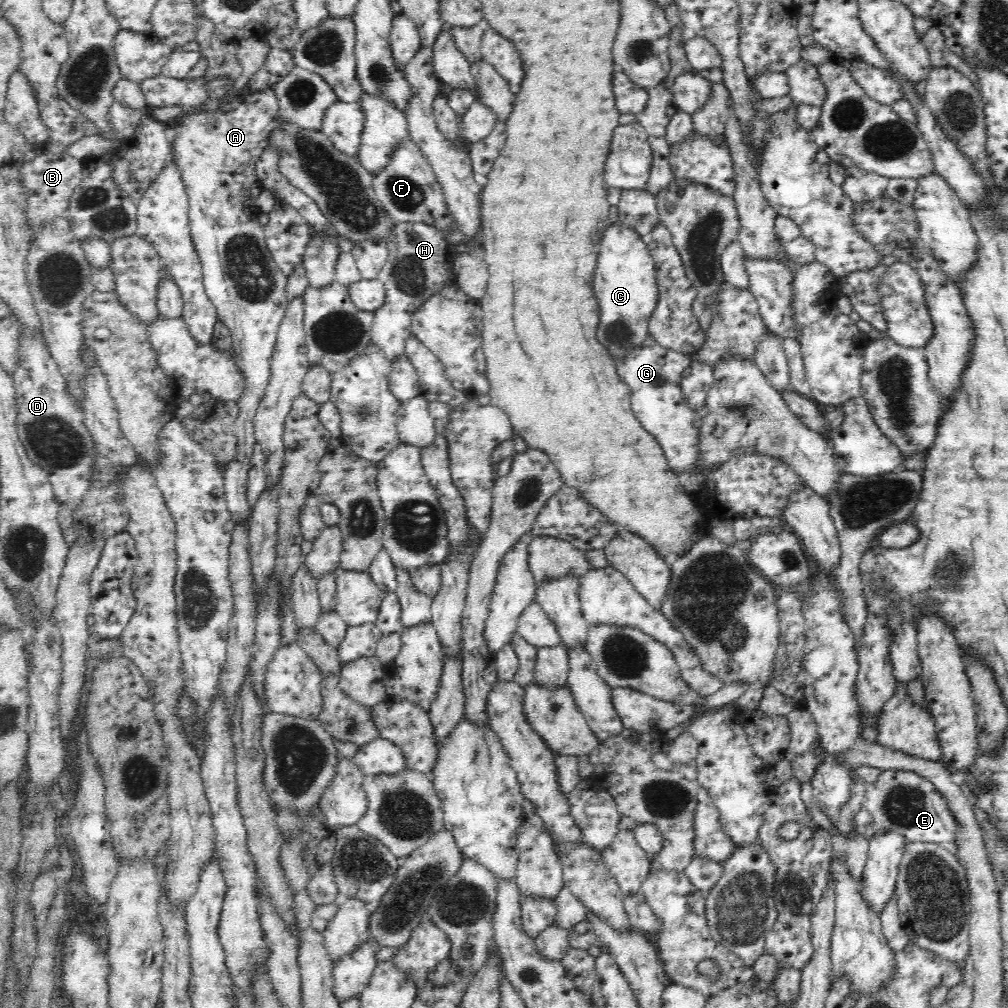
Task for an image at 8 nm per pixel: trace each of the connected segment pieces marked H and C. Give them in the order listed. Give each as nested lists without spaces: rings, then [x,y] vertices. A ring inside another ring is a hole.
[[[399,222],[391,228],[387,240],[388,260],[377,277],[386,289],[384,304],[374,313],[371,341],[380,348],[386,359],[393,361],[405,354],[405,344],[410,336],[414,312],[430,296],[443,292],[455,284],[452,248],[445,242],[442,233],[426,223]]]
[[[619,221],[606,224],[601,242],[598,268],[592,281],[600,304],[596,338],[610,351],[618,366],[618,362],[624,360],[632,348],[642,346],[642,342],[649,337],[649,322],[659,299],[656,263],[642,237]]]

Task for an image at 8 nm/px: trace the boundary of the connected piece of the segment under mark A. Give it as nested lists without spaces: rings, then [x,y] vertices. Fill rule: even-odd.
[[[272,88],[244,92],[227,101],[216,113],[190,112],[182,115],[182,120],[174,123],[169,129],[175,164],[182,174],[189,204],[189,225],[191,237],[199,255],[203,270],[203,283],[206,294],[216,307],[218,318],[228,327],[233,340],[233,354],[238,370],[242,373],[246,392],[240,400],[235,401],[239,413],[234,420],[233,431],[237,436],[237,457],[227,464],[223,472],[225,497],[232,521],[248,523],[253,508],[247,499],[250,459],[254,445],[257,443],[254,432],[254,416],[260,401],[265,396],[267,384],[271,377],[271,358],[277,341],[277,332],[288,308],[287,276],[280,274],[272,254],[266,245],[266,237],[255,201],[263,192],[263,185],[258,179],[255,164],[258,158],[270,146],[270,132],[281,123],[279,104]]]

